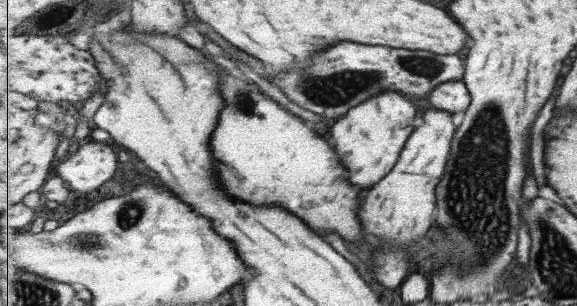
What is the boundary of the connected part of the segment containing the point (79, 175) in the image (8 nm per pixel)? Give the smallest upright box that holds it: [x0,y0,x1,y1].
[58,140,117,193]

